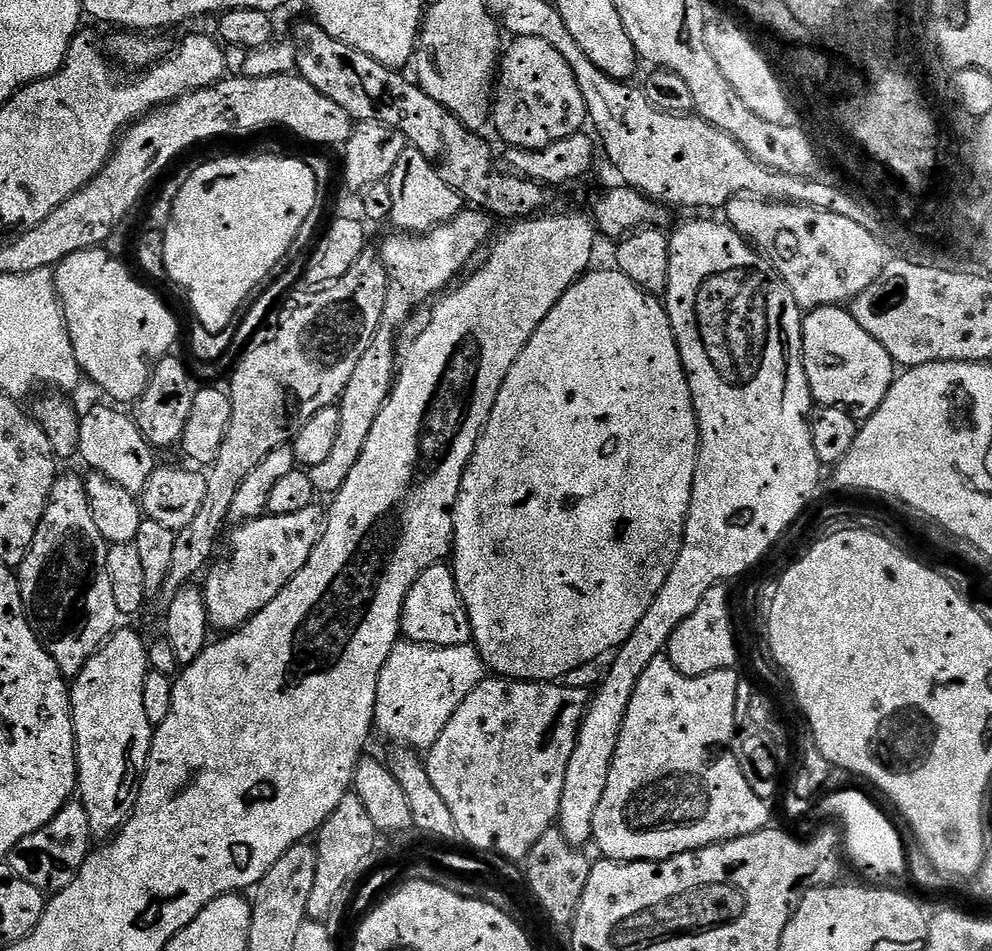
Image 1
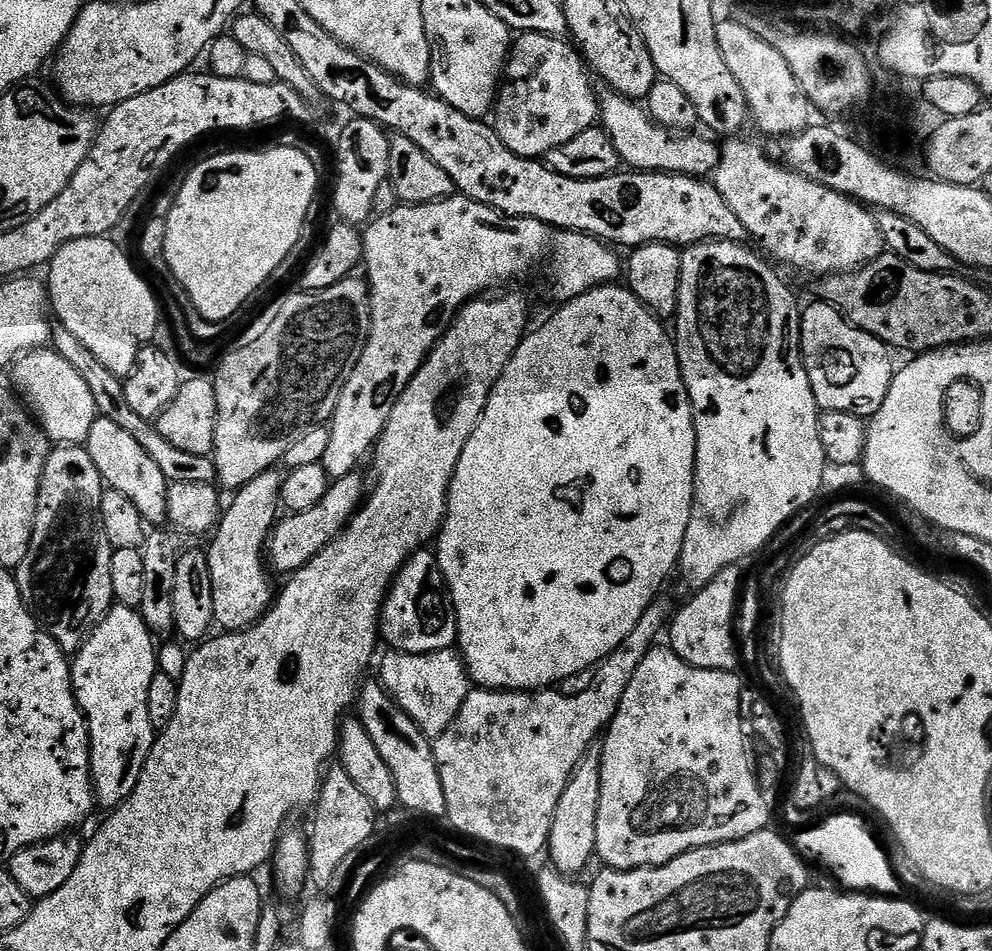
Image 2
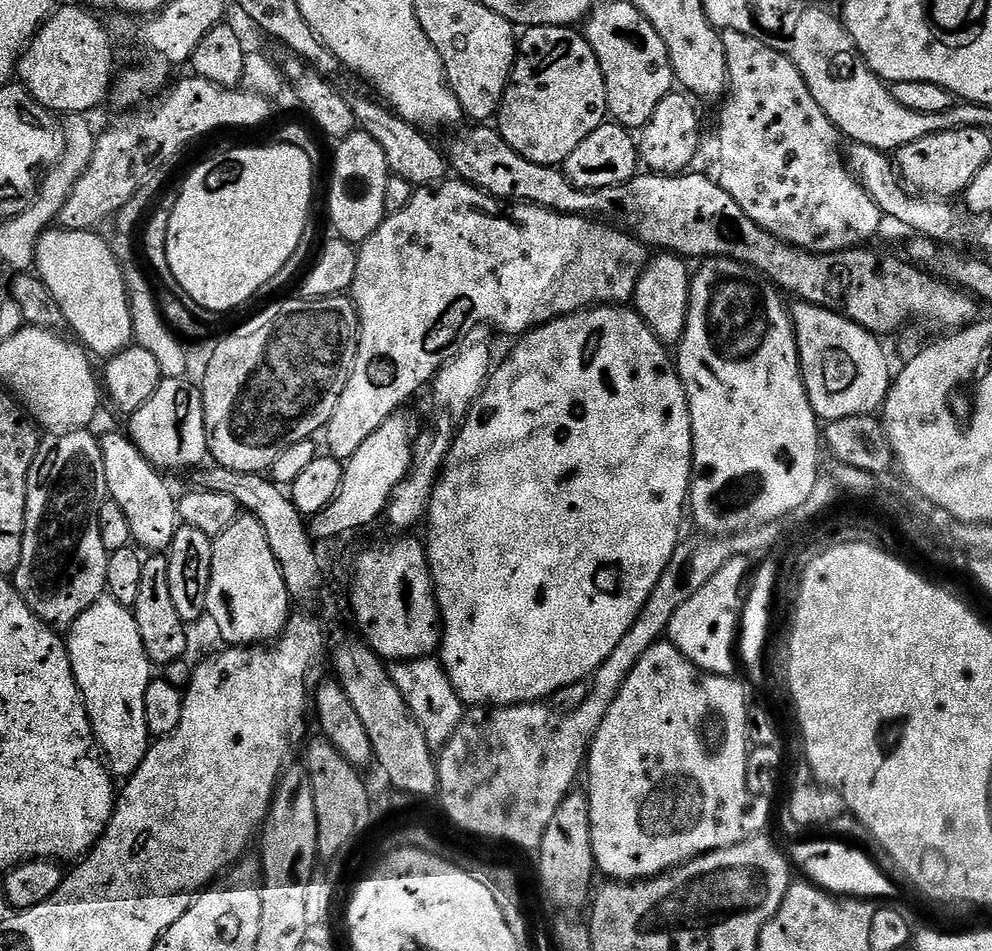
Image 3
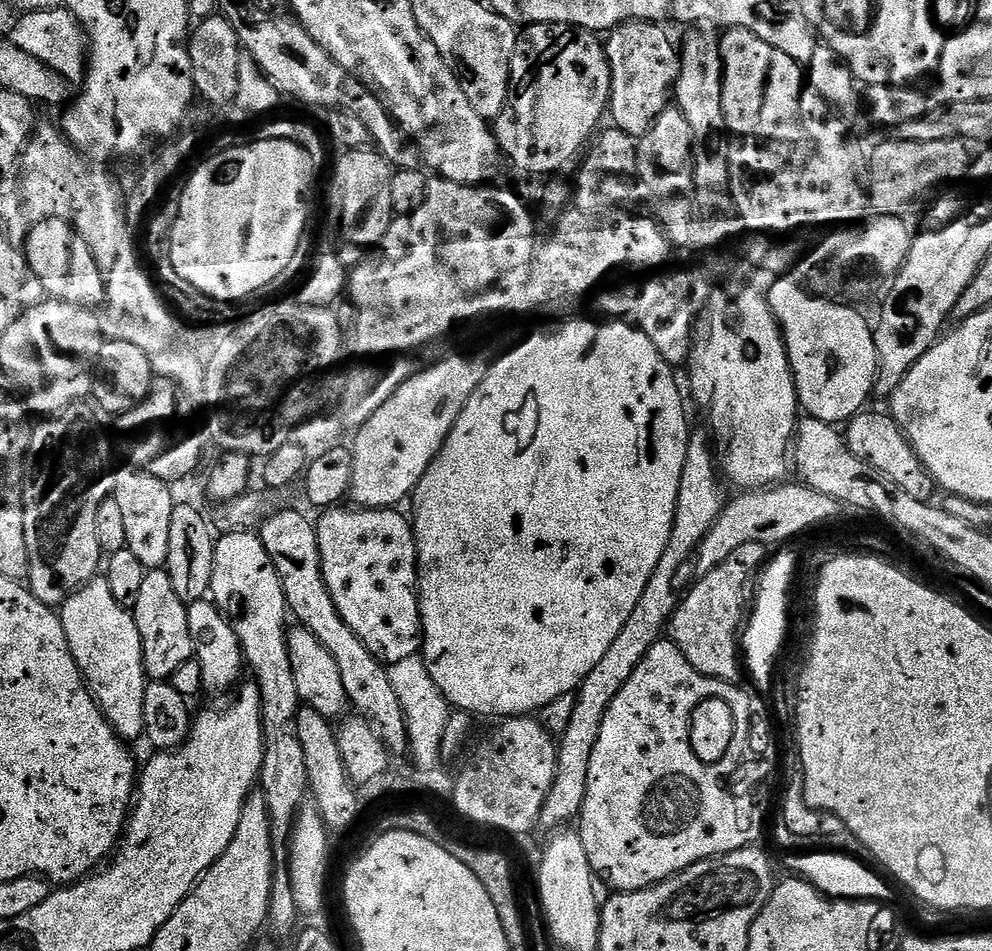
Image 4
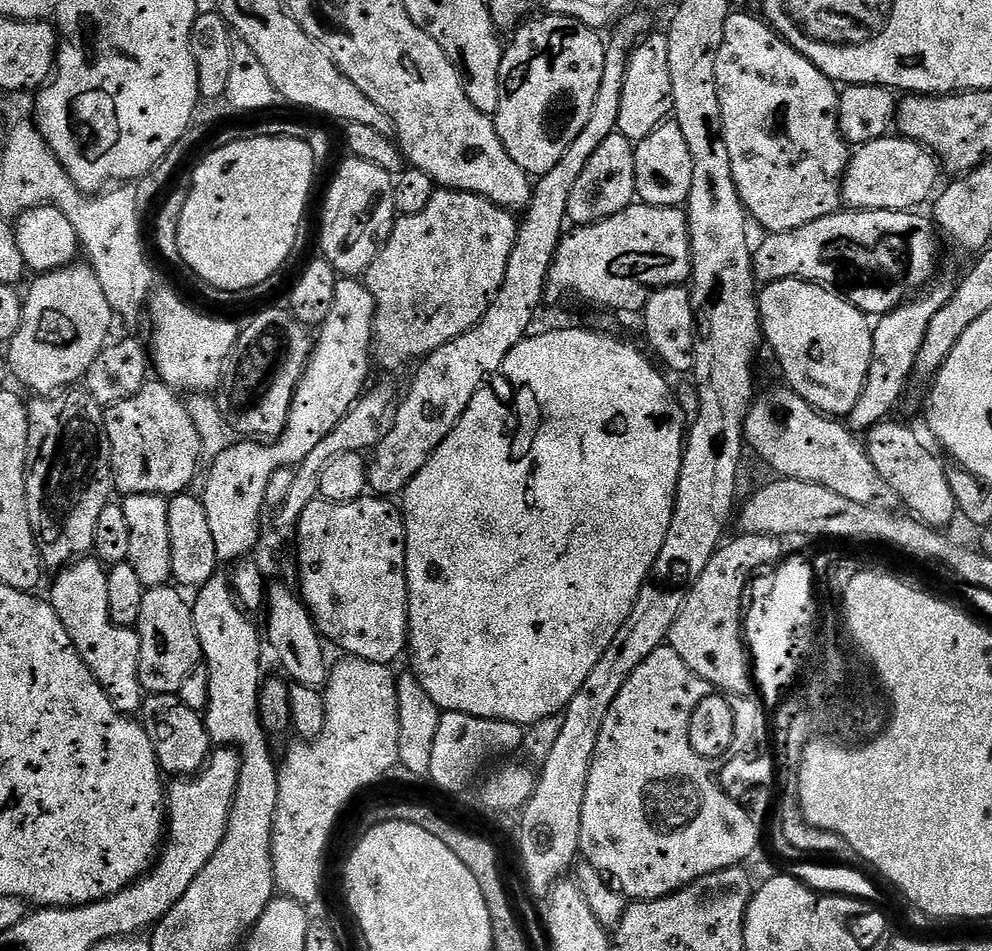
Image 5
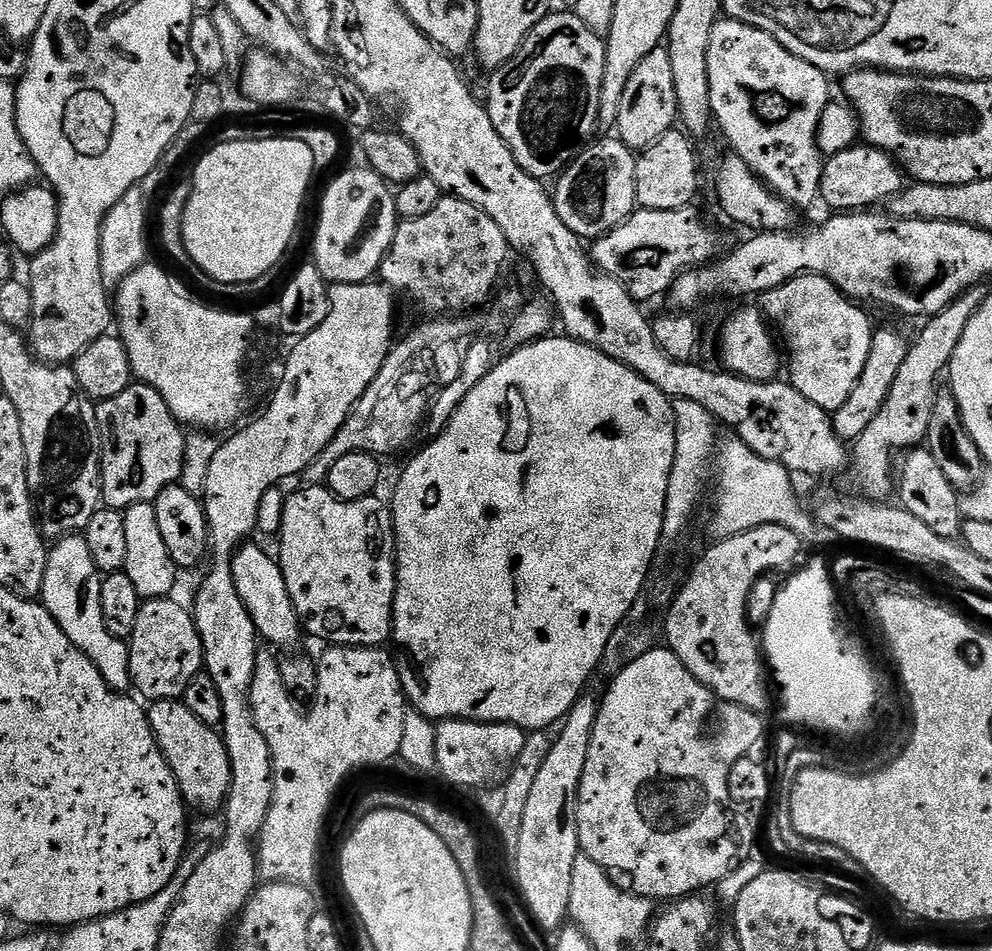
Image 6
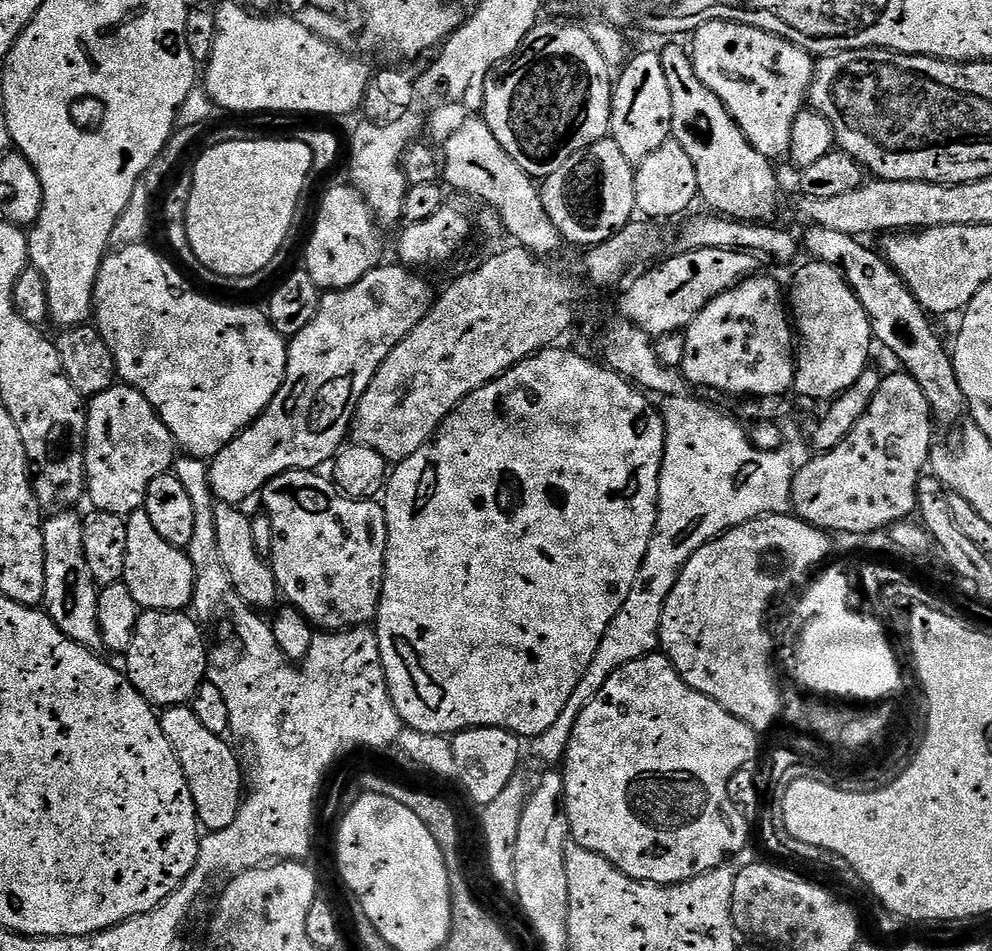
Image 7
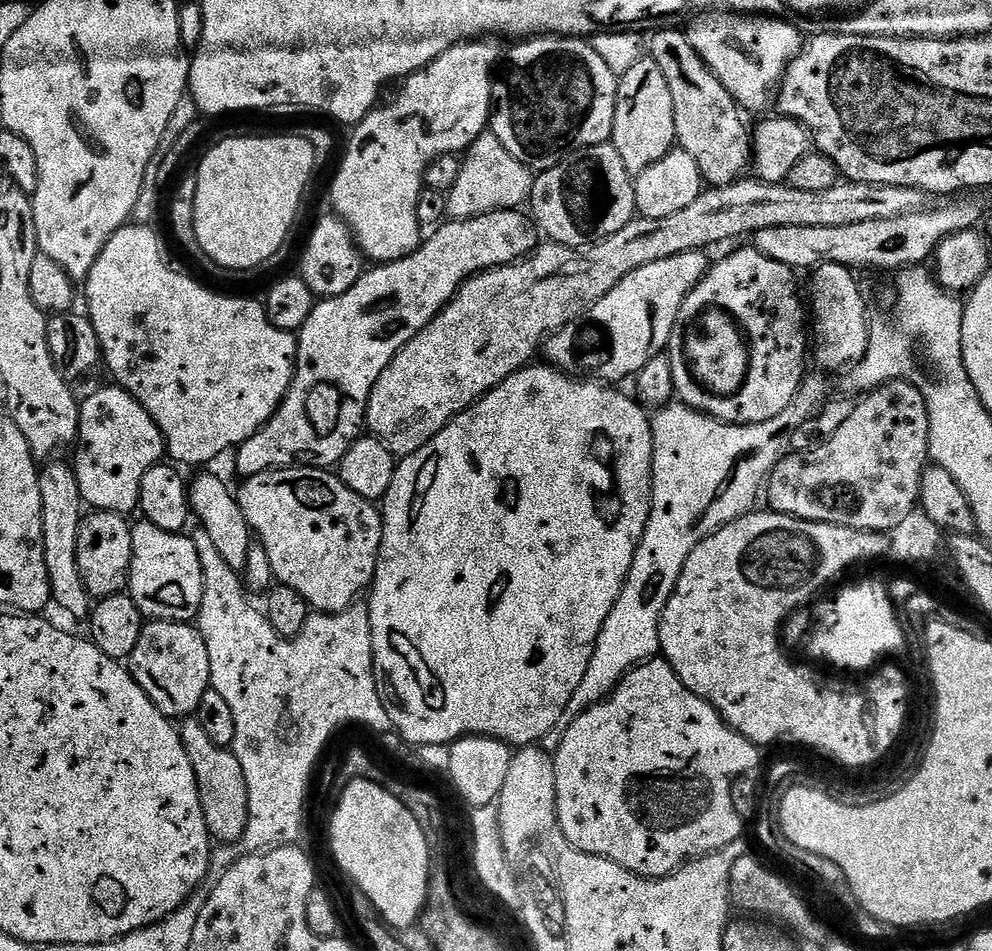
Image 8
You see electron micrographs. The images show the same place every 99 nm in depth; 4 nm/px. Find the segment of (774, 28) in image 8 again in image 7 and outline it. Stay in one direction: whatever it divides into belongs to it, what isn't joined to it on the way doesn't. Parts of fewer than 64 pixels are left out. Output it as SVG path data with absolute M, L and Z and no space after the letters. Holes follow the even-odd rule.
M715 20L706 22L702 27L691 33L690 55L692 65L710 90L722 98L726 110L738 122L742 134L758 150L758 154L769 160L779 161L779 156L787 157L792 150L792 131L798 113L805 111L808 100L808 89L812 87L814 75L814 57L810 52L803 52L798 46L781 36L770 34L761 28L749 24L735 24L729 20Z

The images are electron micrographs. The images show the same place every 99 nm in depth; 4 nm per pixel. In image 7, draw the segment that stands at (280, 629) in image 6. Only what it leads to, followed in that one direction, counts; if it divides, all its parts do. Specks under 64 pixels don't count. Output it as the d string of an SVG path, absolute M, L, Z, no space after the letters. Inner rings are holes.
M217 503L214 514L214 527L218 533L218 551L222 553L222 566L226 566L226 574L230 574L230 582L236 587L236 593L244 603L253 610L269 610L277 607L281 595L279 586L272 573L272 565L265 557L258 554L254 546L254 534L250 534L252 516L244 513L243 507L235 504Z

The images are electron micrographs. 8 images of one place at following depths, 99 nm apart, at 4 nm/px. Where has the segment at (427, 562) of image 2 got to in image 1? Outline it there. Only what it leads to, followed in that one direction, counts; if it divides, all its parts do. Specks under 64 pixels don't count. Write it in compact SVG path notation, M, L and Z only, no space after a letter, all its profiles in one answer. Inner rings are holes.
M441 562L430 566L420 575L418 582L414 582L402 606L400 630L404 640L413 640L415 644L429 644L439 648L472 644L470 618L458 594L458 586L452 569L447 563Z

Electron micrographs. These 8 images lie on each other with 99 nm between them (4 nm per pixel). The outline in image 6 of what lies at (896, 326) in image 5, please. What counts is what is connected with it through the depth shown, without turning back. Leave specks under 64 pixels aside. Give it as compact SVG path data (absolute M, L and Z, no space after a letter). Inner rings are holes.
M877 327L872 334L870 342L870 354L866 354L866 366L862 366L862 378L854 386L850 398L842 402L839 410L831 413L832 429L838 434L838 438L845 442L854 442L878 418L878 410L882 410L882 402L890 394L890 386L894 386L894 378L906 362L906 354L910 347L910 340L907 340L900 332L892 328Z

